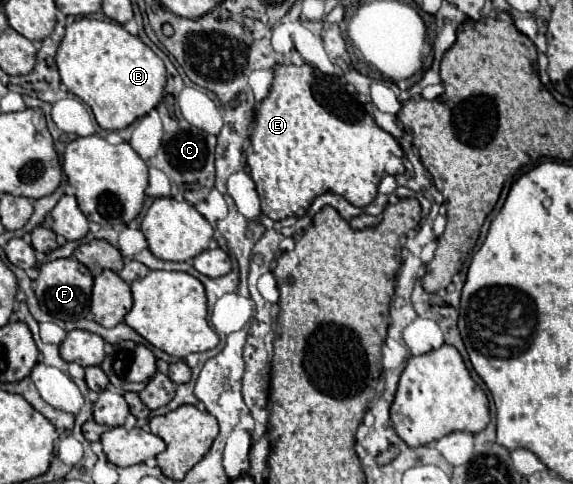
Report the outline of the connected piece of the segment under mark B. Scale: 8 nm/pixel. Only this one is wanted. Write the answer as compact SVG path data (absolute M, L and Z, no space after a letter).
M87 17L75 19L65 29L65 37L57 49L55 61L61 73L63 85L93 109L93 115L103 129L109 129L109 131L125 129L135 119L149 113L149 109L157 107L157 103L163 99L165 77L167 77L163 61L151 51L151 47L147 47L139 37L127 33L123 25L115 21L97 21Z

